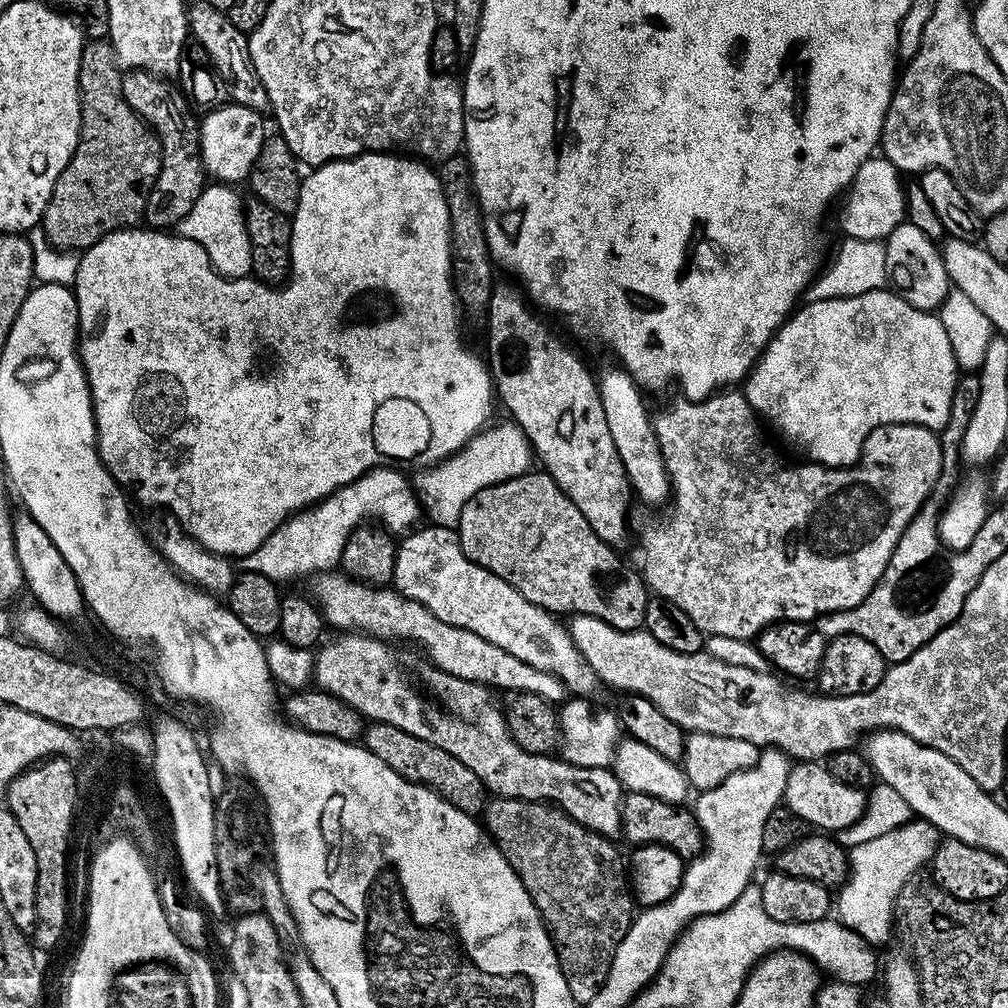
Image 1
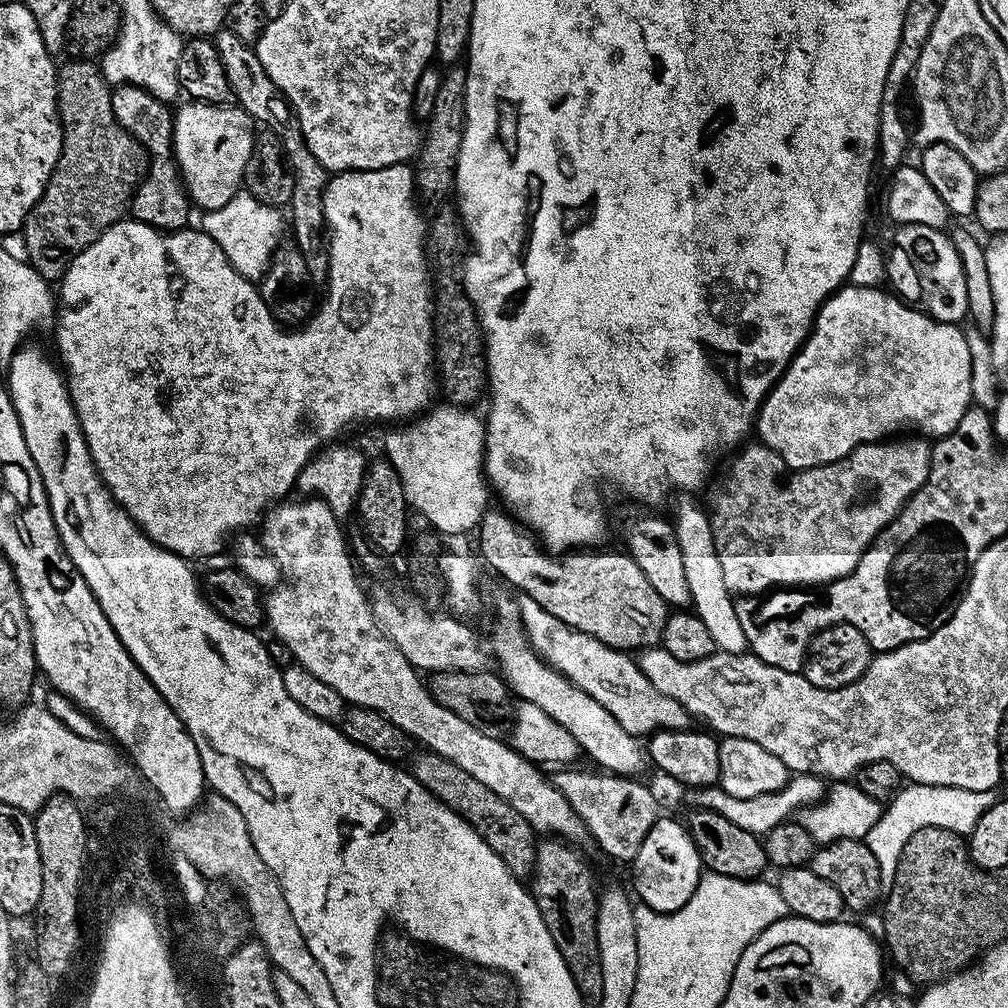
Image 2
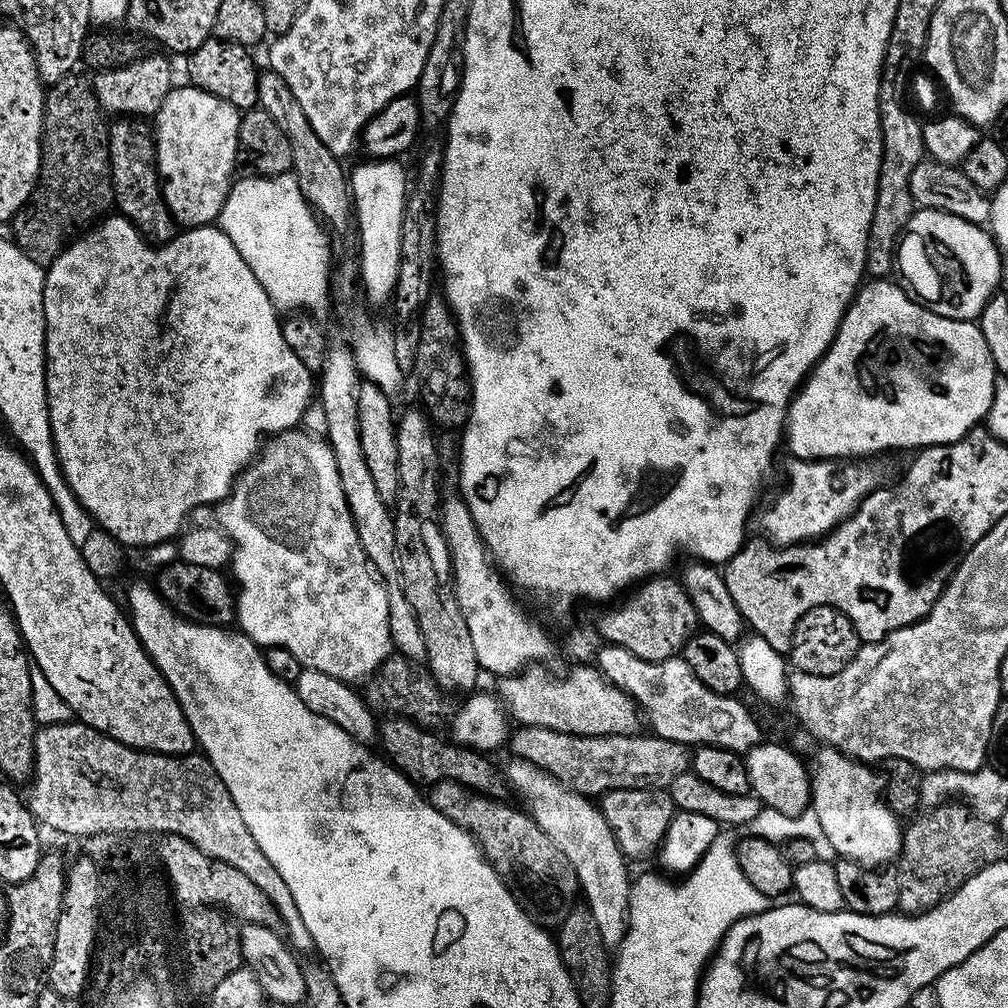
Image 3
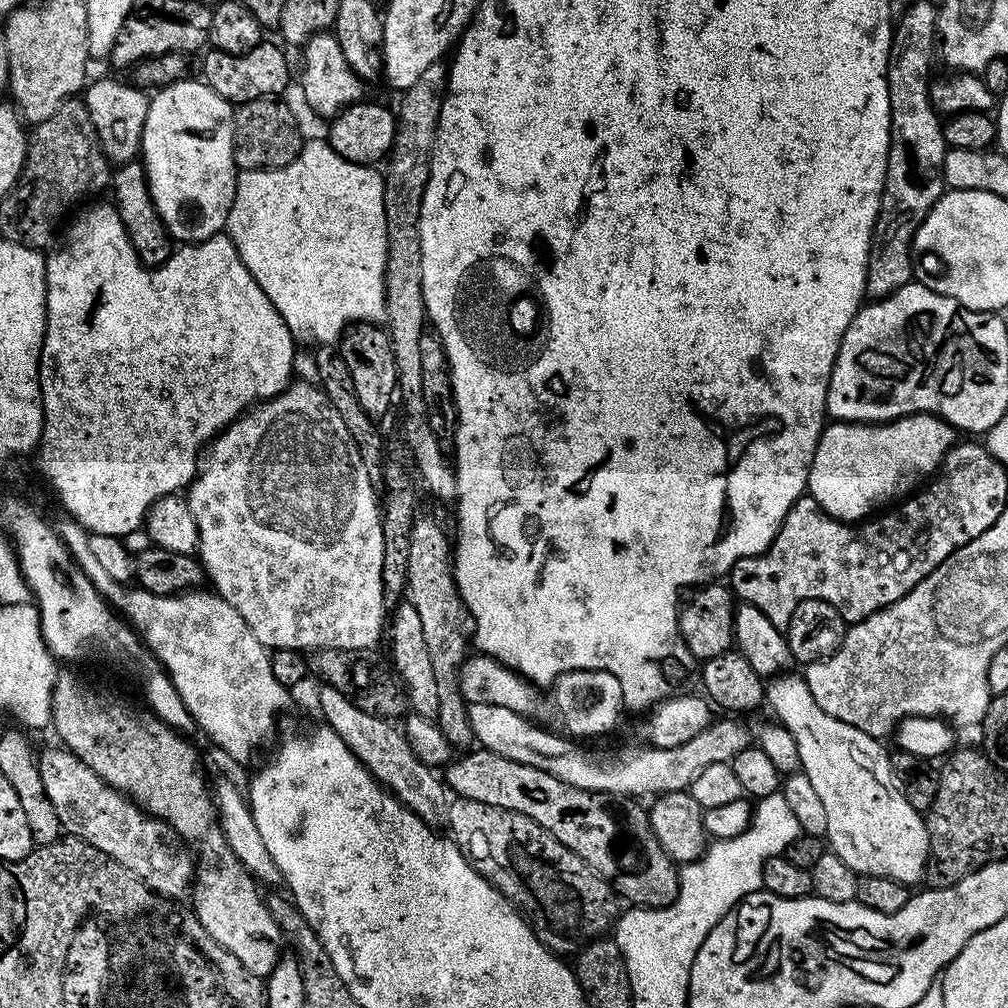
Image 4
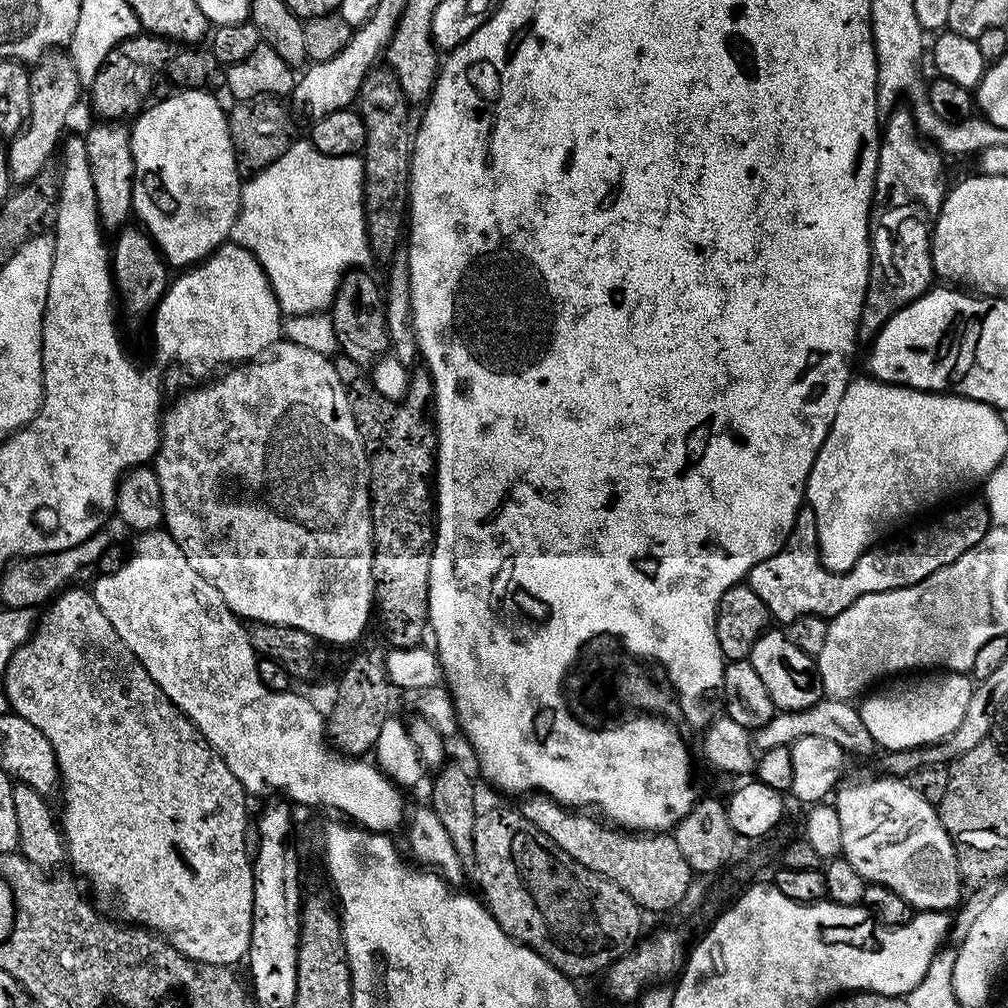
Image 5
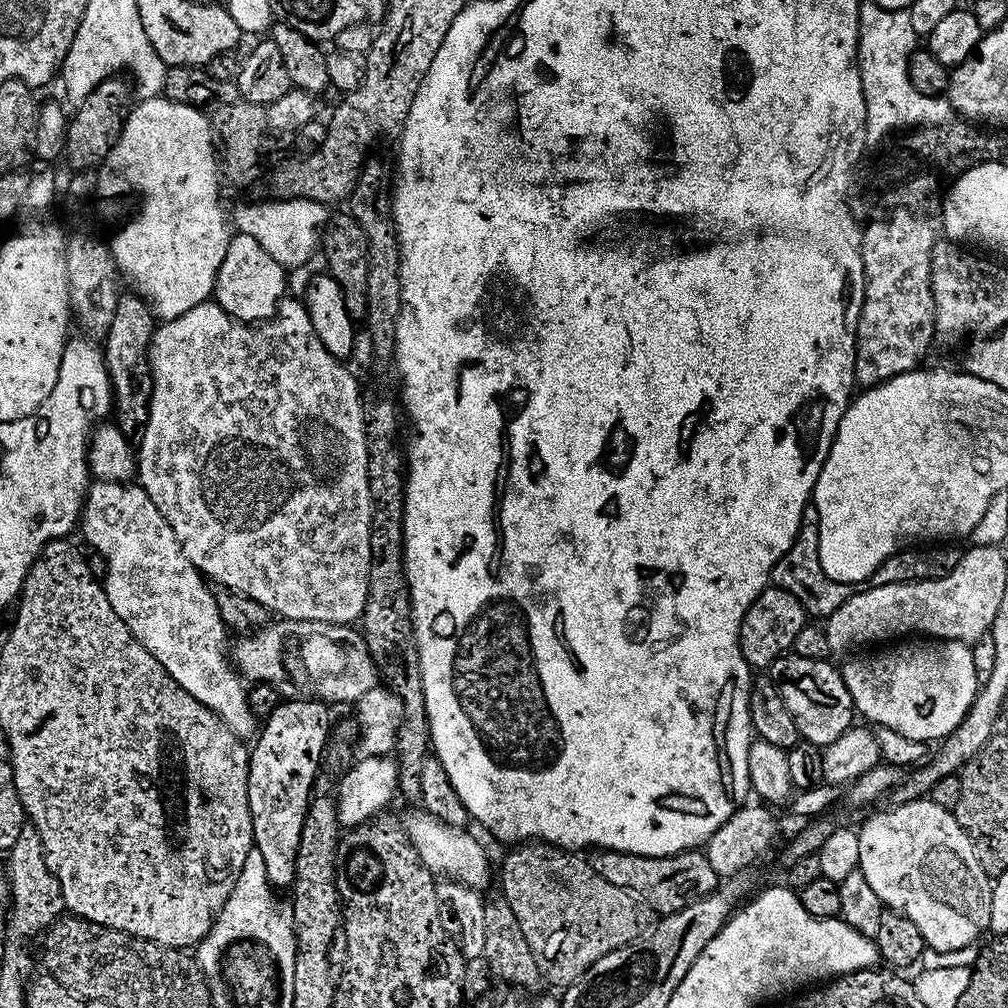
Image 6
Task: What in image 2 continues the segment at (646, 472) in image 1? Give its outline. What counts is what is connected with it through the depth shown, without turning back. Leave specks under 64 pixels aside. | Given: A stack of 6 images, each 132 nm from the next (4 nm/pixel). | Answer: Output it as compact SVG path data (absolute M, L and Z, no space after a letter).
M680 494L676 500L676 520L674 519L674 535L680 553L682 554L682 566L686 566L686 582L690 586L692 594L691 607L696 615L706 622L706 630L714 637L717 649L722 652L748 652L746 634L738 622L736 613L736 600L733 593L728 591L722 564L718 562L716 543L712 538L712 524L709 515L692 501L688 494Z

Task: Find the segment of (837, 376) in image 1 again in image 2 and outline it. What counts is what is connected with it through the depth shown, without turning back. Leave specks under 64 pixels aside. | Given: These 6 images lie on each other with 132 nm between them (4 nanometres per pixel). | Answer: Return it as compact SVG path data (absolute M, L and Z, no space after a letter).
M841 286L829 296L827 302L820 307L812 325L812 331L808 333L808 339L800 347L796 356L788 363L788 369L780 376L779 382L768 391L768 397L760 404L760 415L756 417L754 432L759 443L765 444L770 450L783 458L789 470L802 468L817 468L823 464L829 464L840 460L853 452L859 444L871 444L883 441L893 434L900 434L903 428L917 428L917 433L928 438L949 436L962 422L962 414L973 403L972 398L972 358L970 348L967 345L965 329L955 324L943 324L941 320L934 320L926 312L920 311L915 306L909 306L899 295L891 291L883 292L883 287L858 288L855 286Z

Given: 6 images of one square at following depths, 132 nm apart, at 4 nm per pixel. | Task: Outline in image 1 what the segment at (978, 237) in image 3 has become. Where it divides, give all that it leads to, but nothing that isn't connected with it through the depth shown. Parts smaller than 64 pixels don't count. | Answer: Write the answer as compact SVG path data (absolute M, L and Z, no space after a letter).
M907 222L898 225L888 235L884 244L889 281L893 285L897 284L895 287L903 300L923 312L939 309L950 289L941 249L937 245L935 248L932 244L935 244L933 237L927 236L925 232L918 230L918 226Z

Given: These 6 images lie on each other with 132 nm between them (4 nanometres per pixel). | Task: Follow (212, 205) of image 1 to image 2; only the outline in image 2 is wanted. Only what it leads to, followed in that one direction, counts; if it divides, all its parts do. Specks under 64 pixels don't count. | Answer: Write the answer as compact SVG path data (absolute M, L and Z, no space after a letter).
M247 190L236 193L226 206L218 206L218 210L204 212L204 224L202 230L218 246L222 246L222 254L248 280L258 282L264 277L264 272L268 269L268 264L272 260L272 253L281 247L282 239L280 235L286 232L286 220L280 217L281 209L271 204L263 204L258 198L251 196Z

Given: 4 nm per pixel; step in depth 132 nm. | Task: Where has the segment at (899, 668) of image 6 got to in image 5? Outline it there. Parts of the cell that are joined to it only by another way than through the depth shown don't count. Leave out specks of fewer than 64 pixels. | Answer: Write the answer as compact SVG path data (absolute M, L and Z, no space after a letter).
M947 670L921 676L924 676L921 680L896 684L885 692L873 691L859 701L862 722L866 722L870 738L874 738L881 749L901 752L907 748L927 748L929 744L939 744L951 732L958 730L966 714L966 706L970 706L973 681L963 672Z

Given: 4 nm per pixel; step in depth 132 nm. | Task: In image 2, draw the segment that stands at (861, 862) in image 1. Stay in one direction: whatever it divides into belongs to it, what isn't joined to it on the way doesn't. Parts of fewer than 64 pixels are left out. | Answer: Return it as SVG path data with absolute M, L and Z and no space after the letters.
M907 783L893 796L883 809L878 822L865 836L865 844L878 861L884 887L891 887L897 872L898 858L906 842L918 830L926 828L948 829L963 836L969 836L977 825L977 820L996 801L994 790L970 791L960 787L940 787L933 784Z

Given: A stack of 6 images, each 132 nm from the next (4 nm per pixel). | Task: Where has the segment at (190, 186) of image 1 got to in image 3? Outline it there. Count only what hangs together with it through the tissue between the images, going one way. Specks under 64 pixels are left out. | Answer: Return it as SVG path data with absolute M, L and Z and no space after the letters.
M138 116L115 117L108 124L108 153L112 175L112 203L115 211L136 228L153 246L168 244L178 234L176 219L166 206L166 198L156 165L156 133L147 119Z

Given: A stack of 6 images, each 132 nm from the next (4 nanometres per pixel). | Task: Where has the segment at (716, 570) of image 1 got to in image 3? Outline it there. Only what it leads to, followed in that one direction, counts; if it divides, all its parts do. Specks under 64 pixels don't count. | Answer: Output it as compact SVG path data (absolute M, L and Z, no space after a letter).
M789 459L788 481L784 489L772 500L772 505L760 516L760 528L767 539L776 546L802 544L828 535L833 528L856 511L864 497L877 487L876 472L860 462L845 474L844 480L836 480L835 463L826 460Z

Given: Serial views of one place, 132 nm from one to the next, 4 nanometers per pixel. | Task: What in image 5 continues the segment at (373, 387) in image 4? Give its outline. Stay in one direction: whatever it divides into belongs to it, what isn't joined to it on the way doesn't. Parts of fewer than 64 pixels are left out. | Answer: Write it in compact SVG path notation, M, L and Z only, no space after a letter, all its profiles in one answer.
M352 269L340 280L330 305L334 332L341 353L361 366L372 366L389 351L391 340L385 326L383 291L365 269Z

